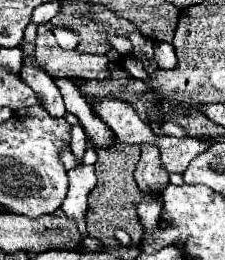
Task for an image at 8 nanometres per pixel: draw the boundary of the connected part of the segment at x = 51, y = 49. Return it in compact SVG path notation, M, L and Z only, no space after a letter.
M41 29L37 35L33 61L45 69L51 77L69 77L69 79L91 79L105 77L109 59L105 55L87 55L77 51L65 51L57 45L49 29Z

